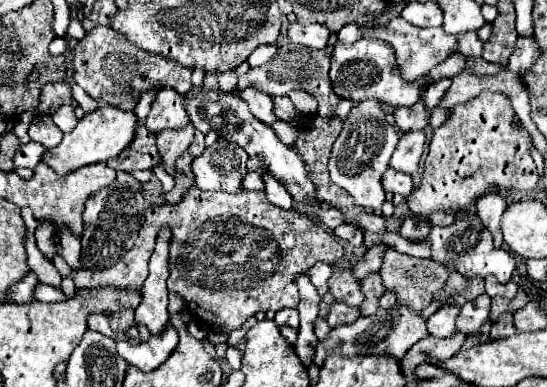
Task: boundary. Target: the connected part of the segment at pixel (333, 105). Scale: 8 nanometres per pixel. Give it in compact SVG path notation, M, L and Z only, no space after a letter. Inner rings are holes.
M282 45L278 47L278 53L274 53L274 57L258 67L258 69L250 69L246 75L242 75L238 79L237 90L248 89L254 87L262 93L268 95L286 95L292 89L304 89L306 93L310 93L316 101L318 101L318 117L340 117L346 119L346 115L350 113L350 109L354 107L352 101L342 101L340 97L334 95L332 85L330 85L330 77L328 77L328 69L330 69L330 53L332 53L332 45L328 45L322 51L314 51L314 49L306 49L304 45Z

